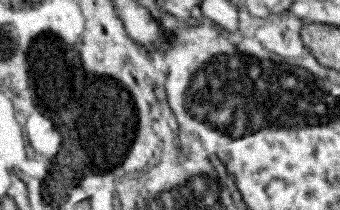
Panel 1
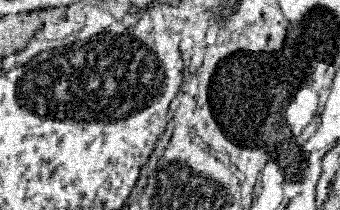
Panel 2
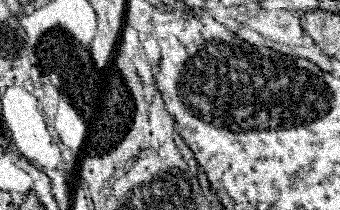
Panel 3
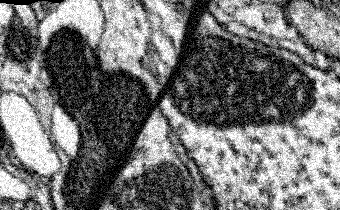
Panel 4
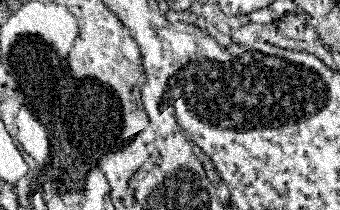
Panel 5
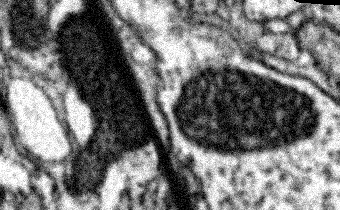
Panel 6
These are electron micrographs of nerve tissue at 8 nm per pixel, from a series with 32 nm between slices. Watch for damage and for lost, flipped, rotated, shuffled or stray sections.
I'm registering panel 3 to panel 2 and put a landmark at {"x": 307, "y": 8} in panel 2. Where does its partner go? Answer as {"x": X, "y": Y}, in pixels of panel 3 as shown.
{"x": 66, "y": 30}

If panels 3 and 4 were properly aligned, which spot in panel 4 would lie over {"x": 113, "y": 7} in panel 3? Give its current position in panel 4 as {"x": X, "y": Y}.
{"x": 116, "y": 6}

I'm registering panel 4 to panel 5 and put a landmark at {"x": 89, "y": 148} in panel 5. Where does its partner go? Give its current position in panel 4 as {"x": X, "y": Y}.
{"x": 116, "y": 139}

